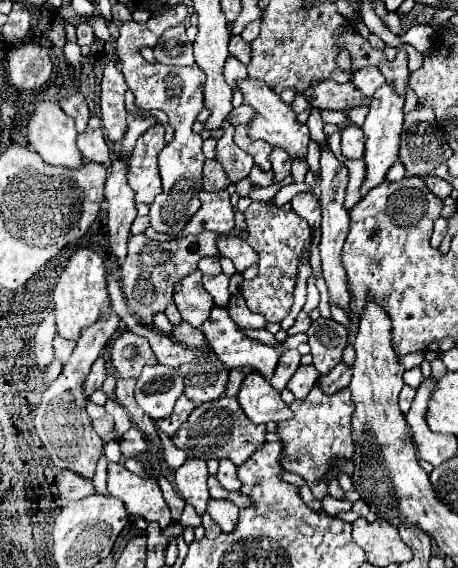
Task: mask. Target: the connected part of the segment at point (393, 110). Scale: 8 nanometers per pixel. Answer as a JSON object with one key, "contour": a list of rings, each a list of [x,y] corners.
{"contour":[[[381,85],[373,93],[373,101],[369,107],[369,115],[363,123],[365,133],[365,183],[361,185],[361,195],[367,195],[369,189],[381,185],[385,181],[387,171],[393,167],[393,163],[399,159],[399,135],[403,129],[403,103],[405,99],[399,97],[389,85]]]}

